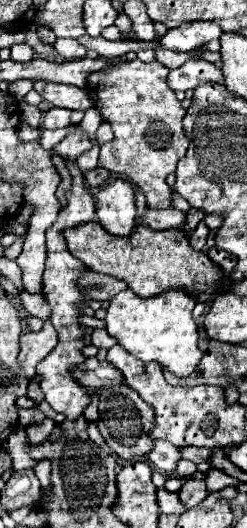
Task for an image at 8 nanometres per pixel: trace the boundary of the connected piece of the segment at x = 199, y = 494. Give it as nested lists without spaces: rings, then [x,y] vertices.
[[[187,479],[179,491],[179,501],[185,509],[199,505],[205,497],[207,497],[205,481],[197,481],[197,479]]]

